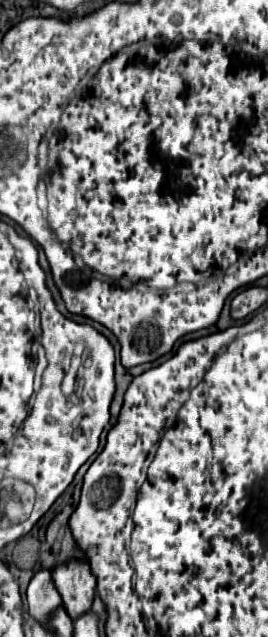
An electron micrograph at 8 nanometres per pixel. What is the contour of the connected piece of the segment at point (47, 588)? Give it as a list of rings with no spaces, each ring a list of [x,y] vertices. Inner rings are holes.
[[[42,568],[32,576],[26,594],[28,594],[28,606],[32,618],[46,618],[46,614],[50,614],[54,606],[62,604],[48,568]]]

